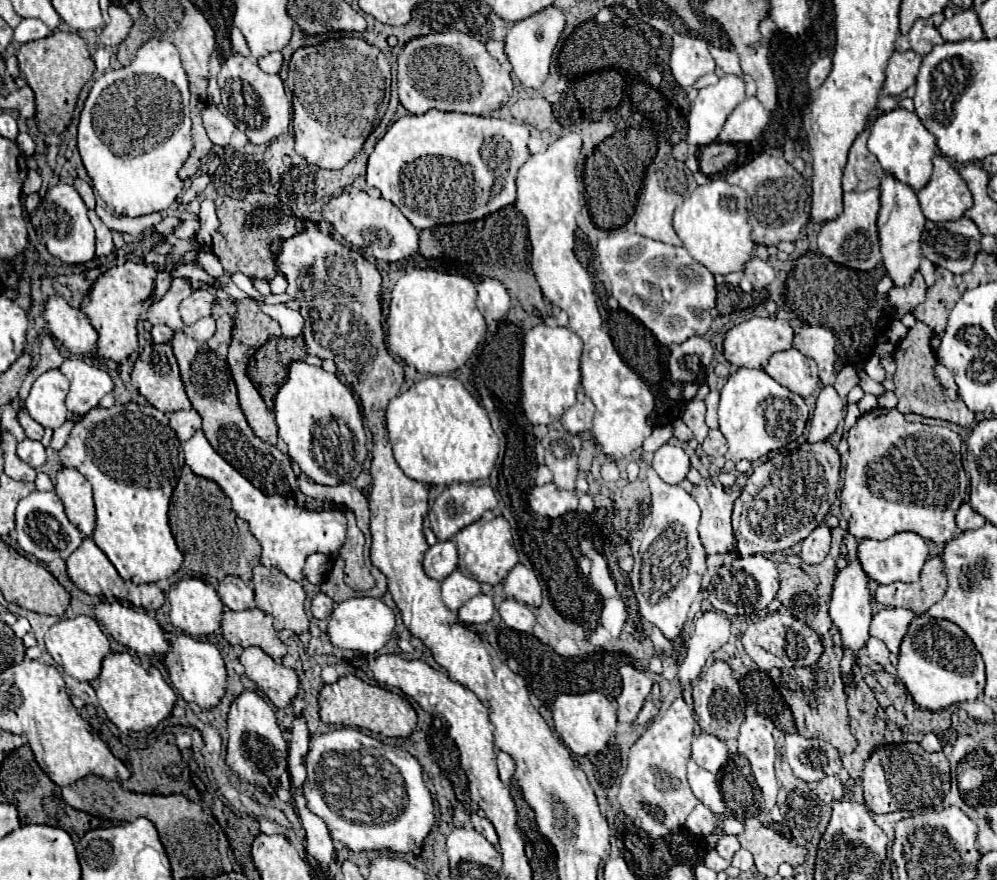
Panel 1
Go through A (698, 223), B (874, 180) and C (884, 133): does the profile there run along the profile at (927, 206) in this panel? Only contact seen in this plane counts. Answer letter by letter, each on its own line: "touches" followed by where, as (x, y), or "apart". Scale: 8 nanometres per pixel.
A: apart
B: apart
C: touches (930, 174)

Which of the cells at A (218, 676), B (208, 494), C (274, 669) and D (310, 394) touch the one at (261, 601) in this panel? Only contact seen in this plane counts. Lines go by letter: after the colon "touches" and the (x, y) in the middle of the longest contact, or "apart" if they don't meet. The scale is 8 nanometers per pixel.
A: apart
B: touches (251, 572)
C: apart
D: apart

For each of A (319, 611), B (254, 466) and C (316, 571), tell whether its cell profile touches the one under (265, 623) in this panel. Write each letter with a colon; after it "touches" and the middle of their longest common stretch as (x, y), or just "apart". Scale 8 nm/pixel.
A: apart
B: apart
C: apart

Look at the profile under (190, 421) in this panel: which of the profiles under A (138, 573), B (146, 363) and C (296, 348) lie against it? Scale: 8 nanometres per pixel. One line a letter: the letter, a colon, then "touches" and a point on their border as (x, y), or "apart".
A: touches (173, 430)
B: touches (180, 409)
C: apart

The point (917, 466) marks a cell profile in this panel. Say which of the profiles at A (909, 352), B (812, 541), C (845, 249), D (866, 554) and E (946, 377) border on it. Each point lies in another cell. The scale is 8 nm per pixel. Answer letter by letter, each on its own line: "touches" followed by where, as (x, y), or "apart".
A: touches (899, 411)
B: apart
C: apart
D: touches (897, 533)
E: apart

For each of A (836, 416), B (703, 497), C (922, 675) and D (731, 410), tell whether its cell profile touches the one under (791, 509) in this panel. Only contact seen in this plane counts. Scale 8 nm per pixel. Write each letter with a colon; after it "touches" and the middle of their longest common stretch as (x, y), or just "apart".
A: touches (816, 442)
B: touches (732, 529)
C: apart
D: touches (766, 456)

